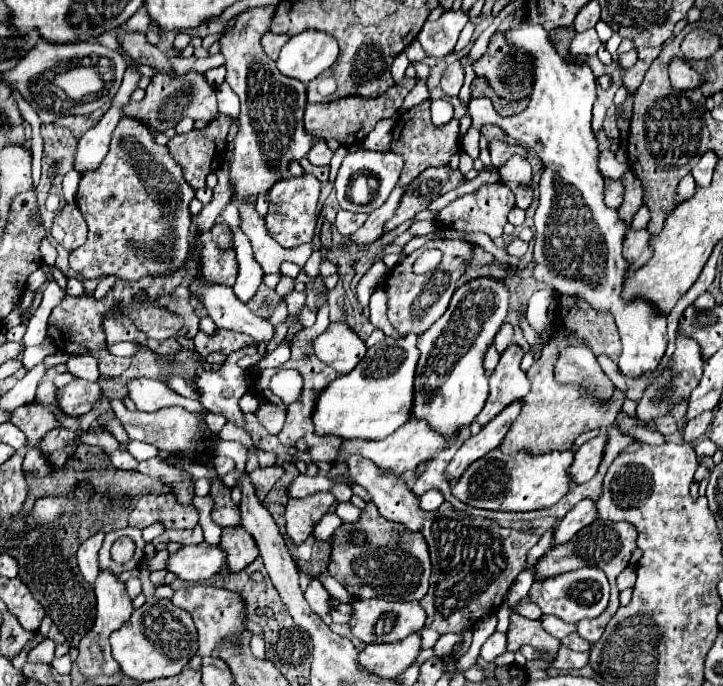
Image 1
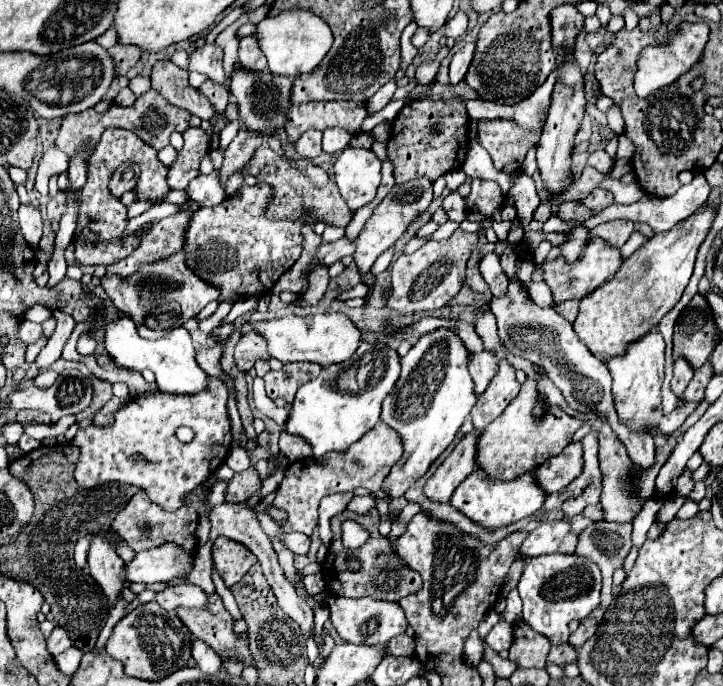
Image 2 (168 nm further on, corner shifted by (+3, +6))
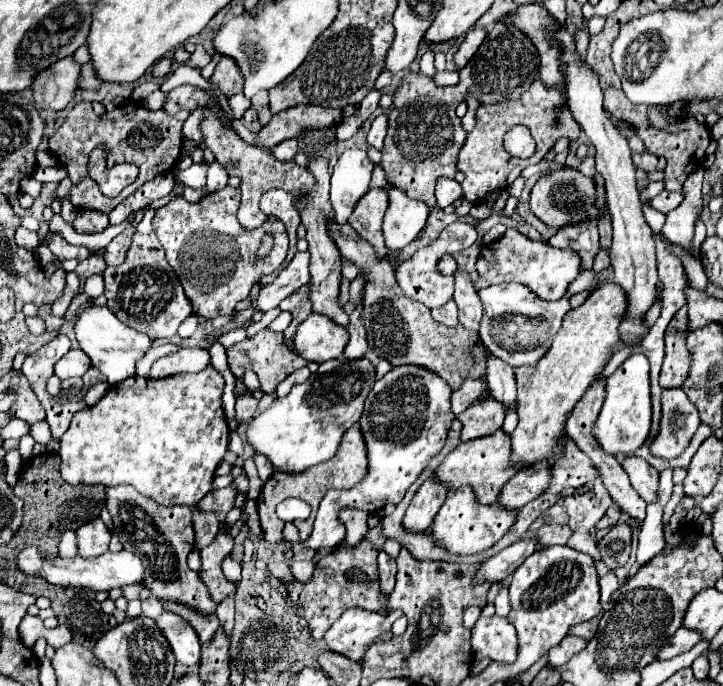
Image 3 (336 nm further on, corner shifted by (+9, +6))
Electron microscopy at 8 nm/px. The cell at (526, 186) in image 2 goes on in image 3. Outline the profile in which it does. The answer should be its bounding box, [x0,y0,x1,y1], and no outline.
[475,228,581,300]

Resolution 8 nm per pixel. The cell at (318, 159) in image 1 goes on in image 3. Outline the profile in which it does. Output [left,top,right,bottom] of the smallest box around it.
[271,138,297,162]

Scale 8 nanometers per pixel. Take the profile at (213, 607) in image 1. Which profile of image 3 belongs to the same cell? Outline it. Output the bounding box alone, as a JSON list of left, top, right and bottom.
[143,596,163,618]

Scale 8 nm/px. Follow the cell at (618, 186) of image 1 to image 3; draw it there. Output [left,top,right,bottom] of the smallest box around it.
[549,220,599,270]

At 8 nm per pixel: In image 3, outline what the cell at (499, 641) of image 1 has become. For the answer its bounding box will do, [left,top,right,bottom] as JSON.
[471,616,519,662]

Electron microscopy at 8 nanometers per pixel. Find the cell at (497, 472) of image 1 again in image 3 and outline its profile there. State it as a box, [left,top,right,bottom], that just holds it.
[431,488,515,556]

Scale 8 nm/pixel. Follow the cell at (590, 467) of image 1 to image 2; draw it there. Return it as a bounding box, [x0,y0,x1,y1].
[537,442,583,494]

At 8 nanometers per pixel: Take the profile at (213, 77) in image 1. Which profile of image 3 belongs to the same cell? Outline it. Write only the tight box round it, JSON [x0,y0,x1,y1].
[142,90,167,111]

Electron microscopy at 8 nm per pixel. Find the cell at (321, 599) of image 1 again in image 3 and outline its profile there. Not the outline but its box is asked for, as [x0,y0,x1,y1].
[289,562,315,582]

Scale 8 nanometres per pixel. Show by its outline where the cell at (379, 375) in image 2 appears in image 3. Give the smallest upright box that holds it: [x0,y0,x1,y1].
[247,358,375,474]

